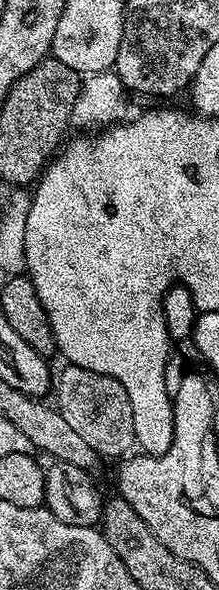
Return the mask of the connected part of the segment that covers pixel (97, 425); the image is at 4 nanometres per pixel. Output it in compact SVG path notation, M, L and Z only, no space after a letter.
M66 364L65 370L55 377L55 407L67 419L67 424L79 434L102 458L124 458L134 452L137 445L135 415L131 415L131 399L123 391L123 383L111 375L99 375L99 371L87 371L87 367Z

